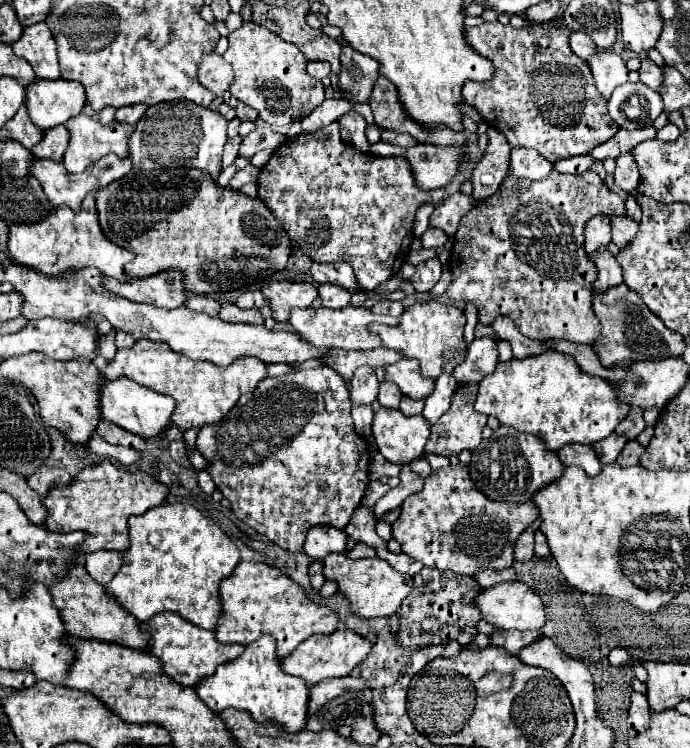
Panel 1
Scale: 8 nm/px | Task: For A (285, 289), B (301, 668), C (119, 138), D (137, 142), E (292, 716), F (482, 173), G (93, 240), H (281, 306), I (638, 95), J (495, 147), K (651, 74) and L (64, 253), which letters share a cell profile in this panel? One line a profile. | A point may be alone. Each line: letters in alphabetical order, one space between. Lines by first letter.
A H
B
C
D
E
F J
G L
I
K

